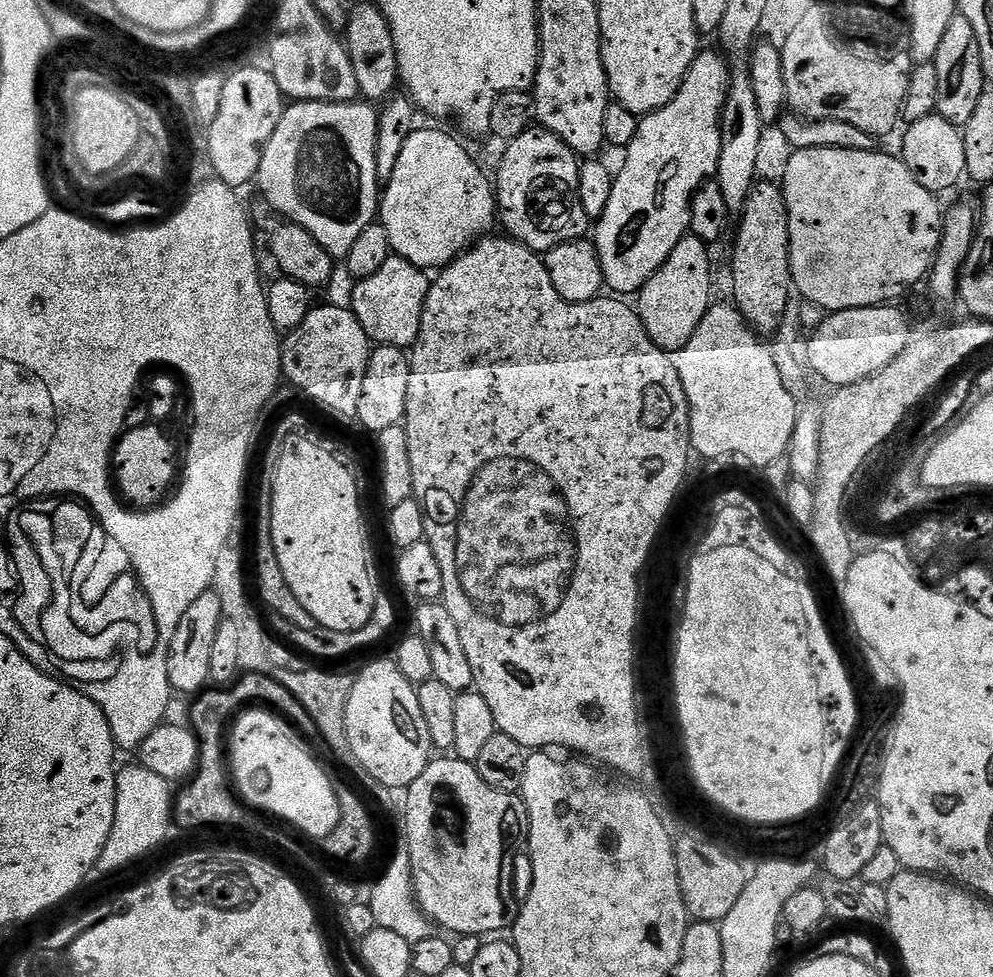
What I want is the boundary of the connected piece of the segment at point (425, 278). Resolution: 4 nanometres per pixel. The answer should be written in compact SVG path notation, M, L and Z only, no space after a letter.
M393 255L378 270L365 280L355 281L356 289L352 292L350 310L358 318L362 330L373 345L394 346L405 350L411 349L418 338L422 326L422 310L426 302L430 276L423 268L415 268L401 256Z

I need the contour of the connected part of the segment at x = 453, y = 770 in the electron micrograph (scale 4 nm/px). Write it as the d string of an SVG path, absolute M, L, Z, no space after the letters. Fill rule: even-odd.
M459 758L433 759L432 763L426 766L426 770L422 770L422 774L418 774L415 782L406 789L406 796L408 796L408 801L404 804L404 836L408 839L406 850L410 854L412 881L416 885L416 900L420 904L420 909L426 913L433 925L440 927L441 924L445 928L445 930L443 929L445 933L456 932L457 937L479 936L484 938L489 934L503 933L500 931L504 927L504 931L509 927L510 921L518 908L518 896L516 900L516 860L512 857L512 848L518 847L519 844L521 847L522 837L526 832L528 808L524 805L524 797L514 792L503 792L494 786L490 786L482 778L482 774L478 774L475 763Z

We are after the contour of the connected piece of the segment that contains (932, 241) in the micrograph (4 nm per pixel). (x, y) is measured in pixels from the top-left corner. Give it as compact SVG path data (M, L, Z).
M798 148L791 153L788 165L784 168L782 187L786 198L788 225L790 226L790 270L795 291L812 303L831 314L855 308L878 308L891 305L903 292L908 292L916 283L923 281L932 271L932 262L936 259L936 251L940 245L940 235L944 233L944 218L937 193L926 190L926 186L918 186L918 178L910 174L899 155L887 156L884 152L873 150L842 150L841 148Z

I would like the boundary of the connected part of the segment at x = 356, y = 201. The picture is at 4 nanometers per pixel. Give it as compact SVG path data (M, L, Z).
M292 102L285 107L277 129L264 147L258 175L263 203L275 215L302 226L302 230L309 232L334 258L347 258L362 230L378 220L382 199L382 181L378 178L376 161L379 122L377 109L368 102Z

